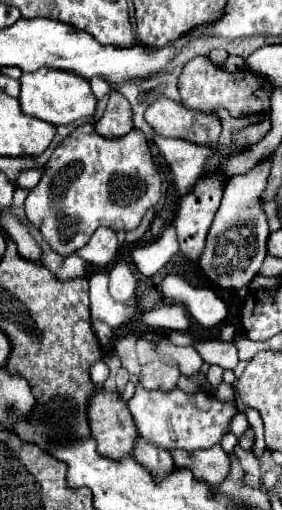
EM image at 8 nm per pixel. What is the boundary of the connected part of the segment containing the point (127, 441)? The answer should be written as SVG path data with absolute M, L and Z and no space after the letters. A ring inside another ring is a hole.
M97 389L93 393L93 401L87 405L87 417L89 417L89 427L91 435L97 441L97 451L109 459L123 459L133 453L137 429L133 425L133 417L127 409L127 403L119 393L107 391L107 389Z

